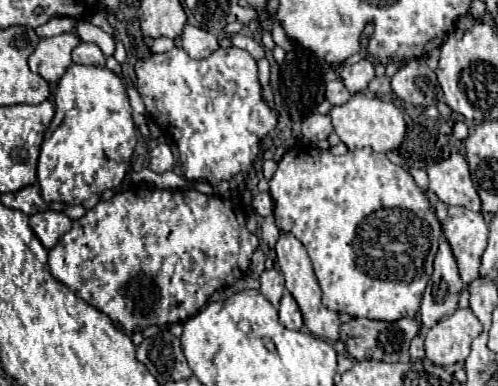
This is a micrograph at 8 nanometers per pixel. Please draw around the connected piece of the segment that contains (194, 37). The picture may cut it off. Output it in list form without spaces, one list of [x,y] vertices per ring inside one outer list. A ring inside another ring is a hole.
[[[186,24],[184,34],[182,34],[182,48],[192,56],[192,58],[208,58],[212,52],[218,50],[218,40],[214,34]]]

